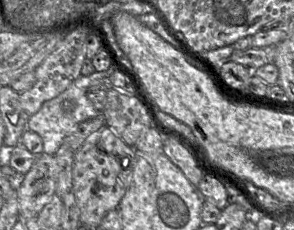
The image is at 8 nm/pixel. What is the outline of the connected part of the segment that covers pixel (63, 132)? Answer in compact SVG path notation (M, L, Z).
M110 64L110 67L106 71L95 71L90 76L79 76L64 92L59 94L57 97L44 102L37 113L35 113L32 116L29 116L27 129L37 133L41 137L43 142L44 154L54 155L59 149L59 147L63 144L64 138L67 135L69 135L72 131L74 131L80 122L89 120L101 114L101 112L98 111L90 102L86 93L90 86L94 84L101 84L101 79L110 78L113 72L114 70L112 69L112 66Z

